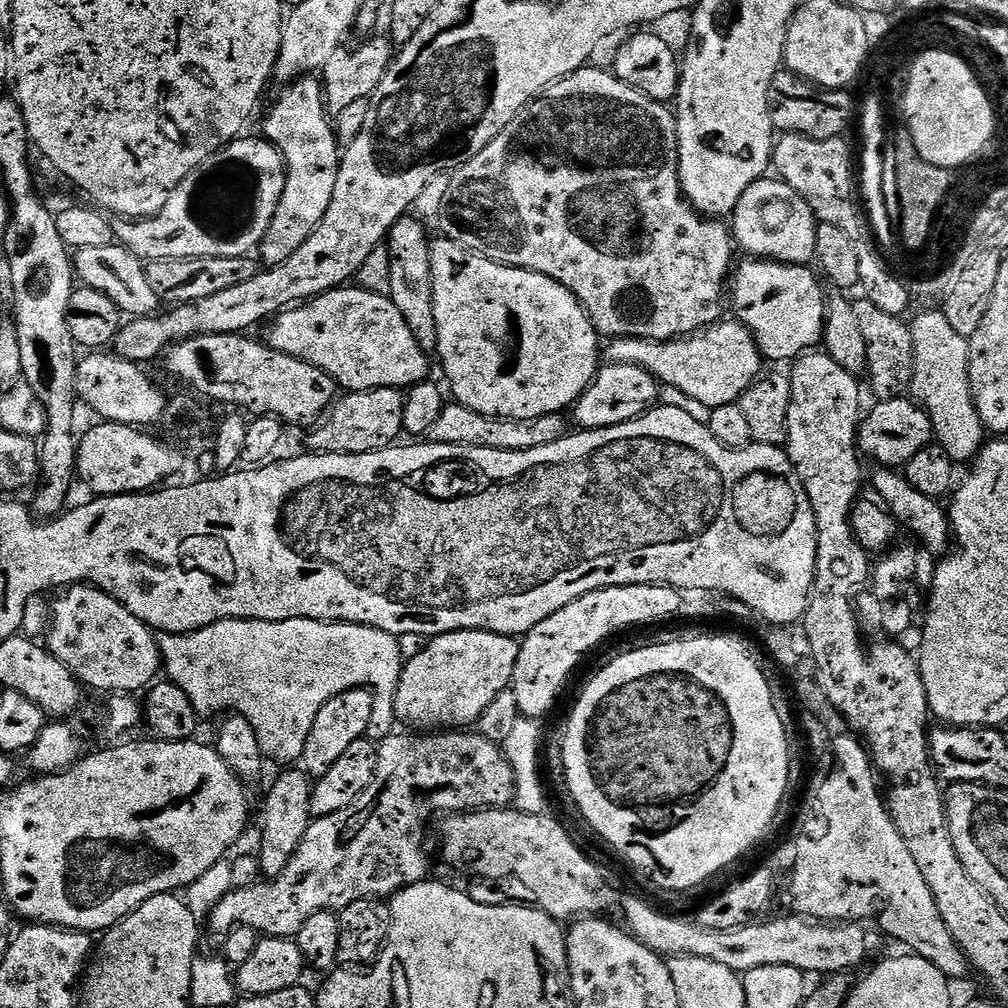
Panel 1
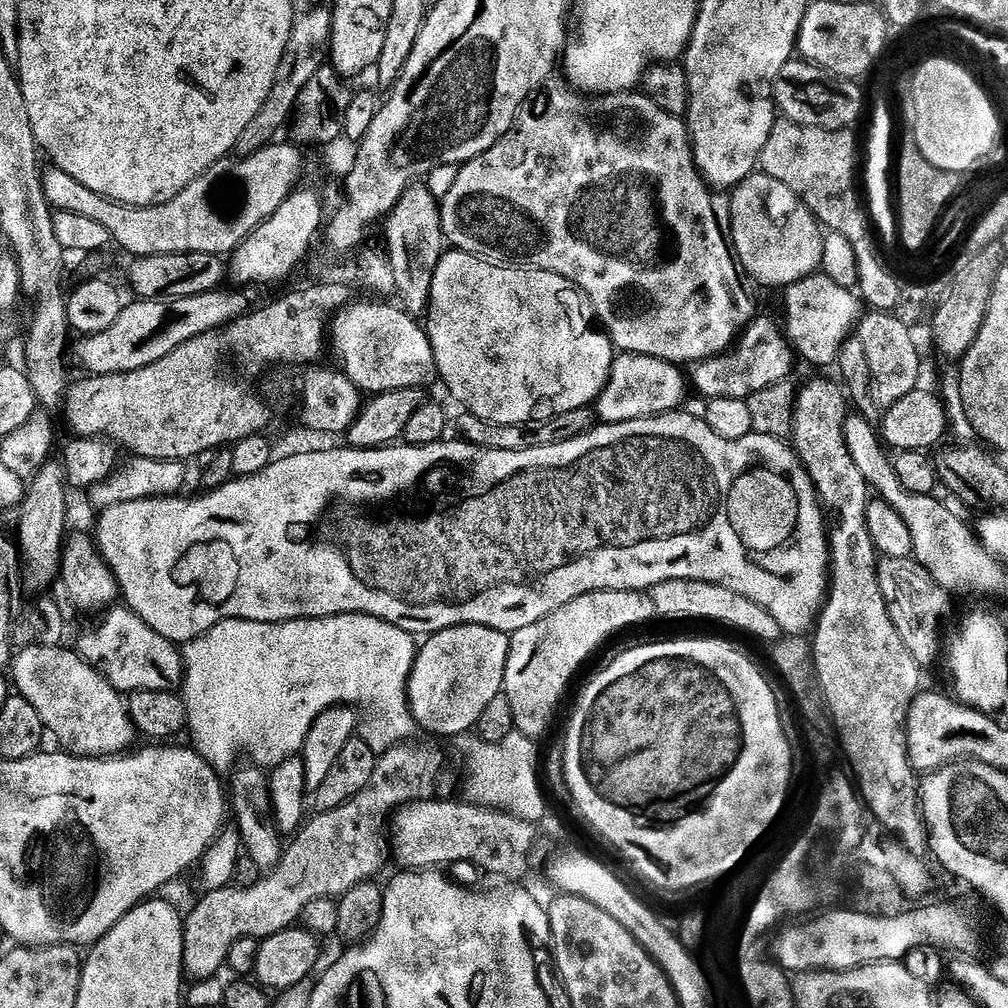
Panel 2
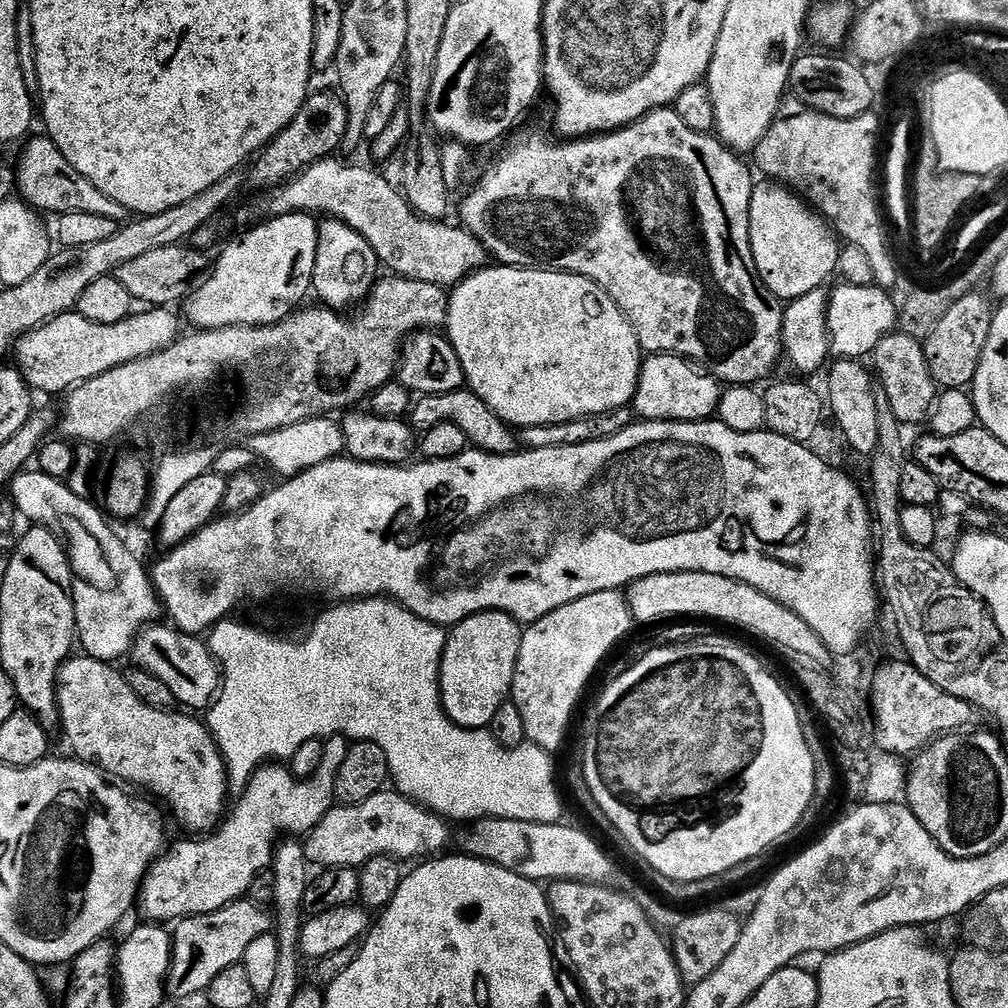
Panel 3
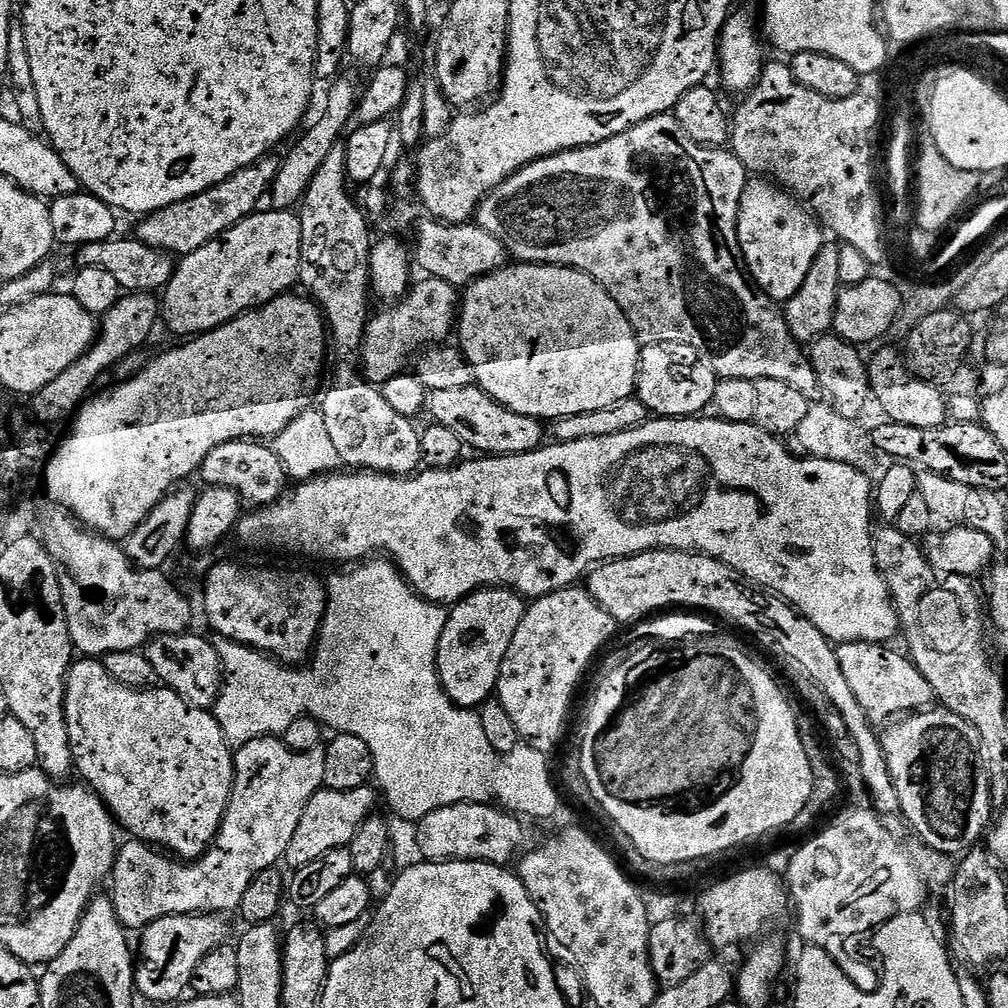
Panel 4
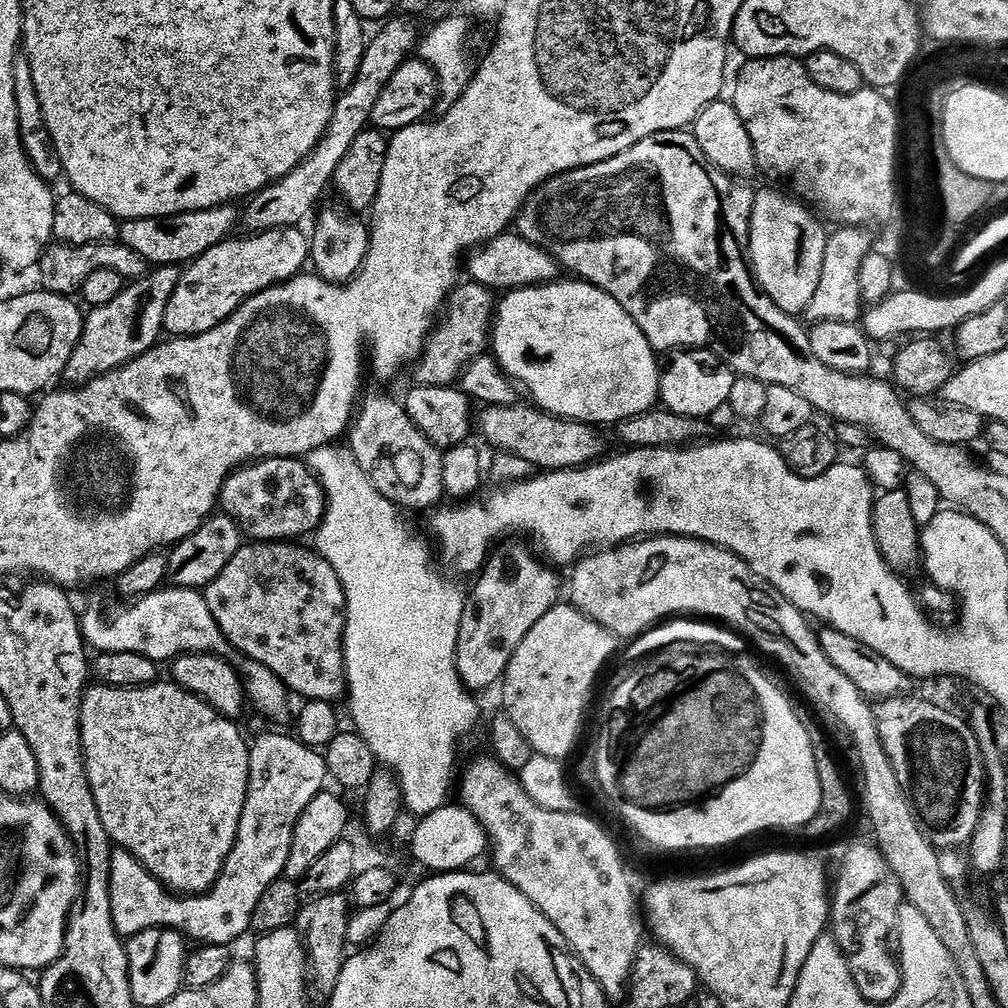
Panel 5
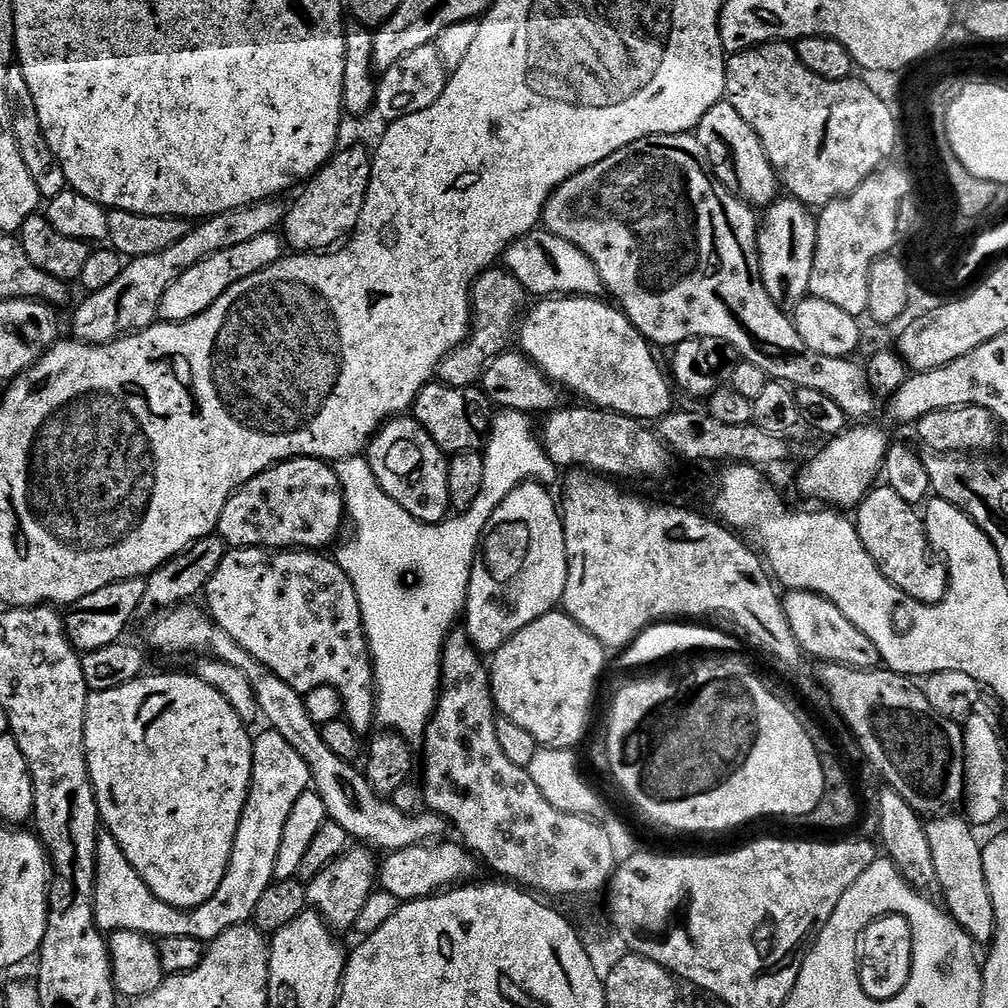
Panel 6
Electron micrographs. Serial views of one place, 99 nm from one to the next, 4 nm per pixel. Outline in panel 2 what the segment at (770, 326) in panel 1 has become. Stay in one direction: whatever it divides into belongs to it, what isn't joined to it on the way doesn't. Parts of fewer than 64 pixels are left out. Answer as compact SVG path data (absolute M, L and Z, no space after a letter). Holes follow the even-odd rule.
M821 272L812 273L805 280L789 285L784 294L784 333L793 351L816 366L831 367L837 361L841 345L849 339L850 330L855 329L863 315L864 306L859 295L853 289L838 286Z

